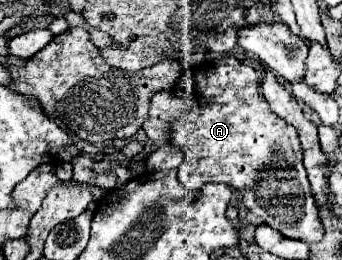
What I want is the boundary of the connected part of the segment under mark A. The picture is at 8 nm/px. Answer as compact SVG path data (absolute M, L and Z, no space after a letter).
M234 56L186 70L174 84L174 94L188 102L188 110L168 126L168 142L184 152L180 182L198 190L208 182L222 182L242 194L242 204L282 236L308 244L320 242L324 228L310 192L298 132L276 116L260 92L258 72Z

